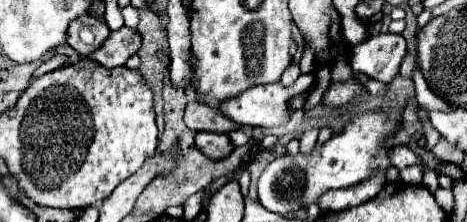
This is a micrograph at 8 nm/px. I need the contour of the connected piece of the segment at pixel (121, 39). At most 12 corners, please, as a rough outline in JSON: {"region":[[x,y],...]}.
{"region":[[133,28],[111,32],[91,56],[105,68],[123,66],[141,46]]}

